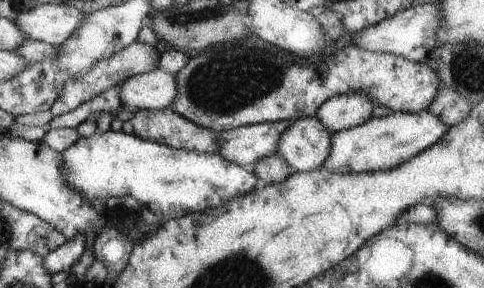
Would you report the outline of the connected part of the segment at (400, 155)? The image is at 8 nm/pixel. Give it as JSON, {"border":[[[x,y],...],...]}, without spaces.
{"border":[[[428,110],[416,113],[389,112],[381,118],[372,117],[362,125],[334,132],[328,157],[316,170],[361,174],[394,169],[435,144],[447,129],[446,123]]]}

